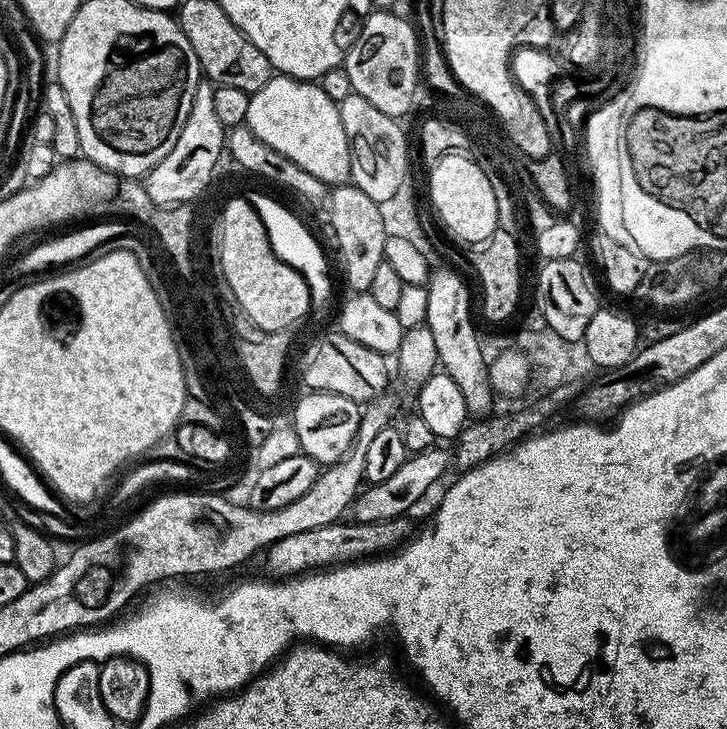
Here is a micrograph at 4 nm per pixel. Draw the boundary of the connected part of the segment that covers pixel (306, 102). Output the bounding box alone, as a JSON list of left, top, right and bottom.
[246,75,350,186]

